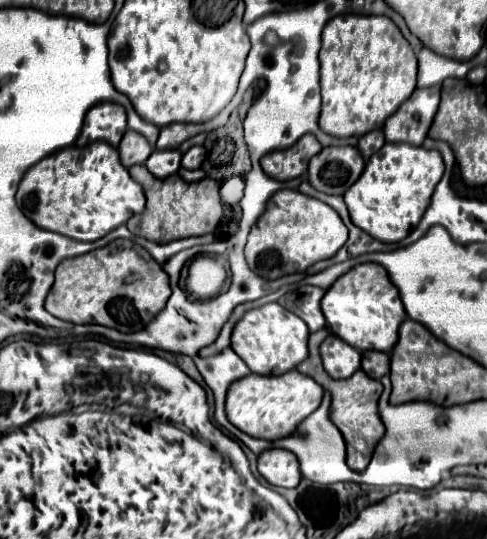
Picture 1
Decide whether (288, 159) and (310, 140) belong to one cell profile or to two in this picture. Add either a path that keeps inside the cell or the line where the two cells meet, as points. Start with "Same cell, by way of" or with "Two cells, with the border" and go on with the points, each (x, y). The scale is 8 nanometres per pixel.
Same cell, by way of (302, 152)

